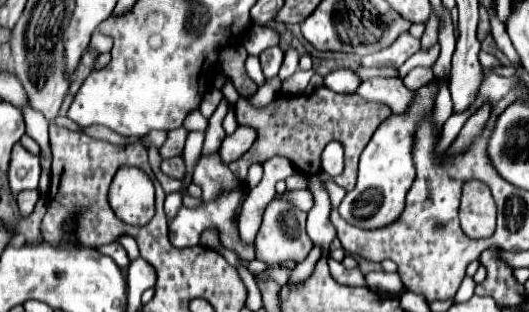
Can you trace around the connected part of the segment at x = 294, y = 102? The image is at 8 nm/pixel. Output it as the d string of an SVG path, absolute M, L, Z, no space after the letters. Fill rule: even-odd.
M242 44L228 46L226 50L220 52L220 64L222 64L222 72L226 76L230 76L234 88L240 94L240 100L234 104L236 120L242 126L256 128L258 140L252 144L252 148L246 154L242 154L238 160L230 162L228 168L244 182L250 164L266 162L272 156L284 156L296 166L298 172L302 172L304 176L314 176L320 172L320 154L322 154L324 146L328 142L336 140L344 146L344 160L346 160L344 172L342 172L342 176L336 178L336 182L344 190L350 192L356 184L358 158L360 158L362 150L370 142L376 128L384 120L388 120L392 114L388 110L388 106L370 102L370 100L362 98L360 94L336 94L336 92L328 90L326 86L320 86L308 94L282 94L280 92L268 106L256 108L248 102L248 96L252 96L258 90L258 86L244 70L244 54L246 54L246 50Z

